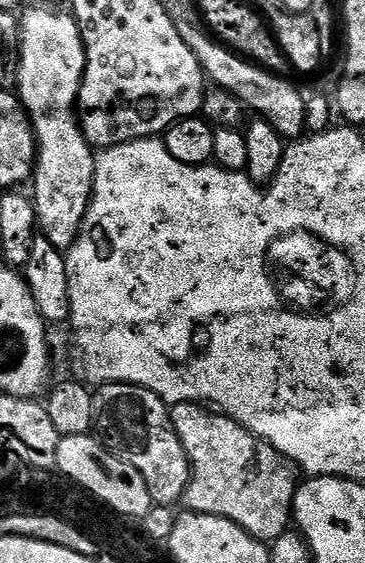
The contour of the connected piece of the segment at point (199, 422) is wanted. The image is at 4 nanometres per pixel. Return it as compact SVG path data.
M175 404L172 405L171 415L179 434L179 442L183 442L183 450L189 459L191 473L189 484L185 487L184 507L191 512L227 518L259 541L272 542L279 539L290 527L293 496L299 487L299 480L293 477L294 469L289 461L279 455L270 444L266 444L256 434L248 432L243 425L220 411L210 410L201 404Z

